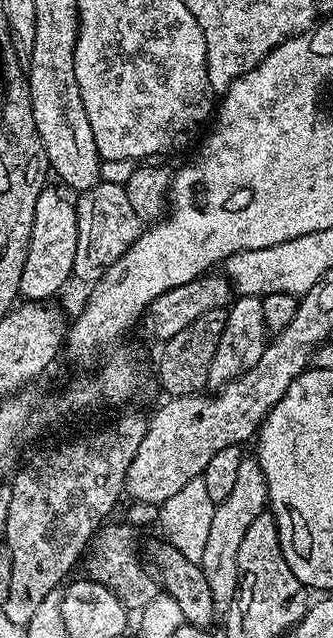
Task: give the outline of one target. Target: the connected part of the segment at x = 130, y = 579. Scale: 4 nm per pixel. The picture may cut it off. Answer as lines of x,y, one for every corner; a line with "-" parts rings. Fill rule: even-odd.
127,523
121,524
120,527
111,526
104,526
101,533
95,535
93,546
86,552
86,578
93,580
94,583
105,585
105,589
113,592
128,612
142,612
143,608
149,605
149,601
153,601
153,597
160,595
161,588
154,574
141,562
137,547
135,551
134,529

